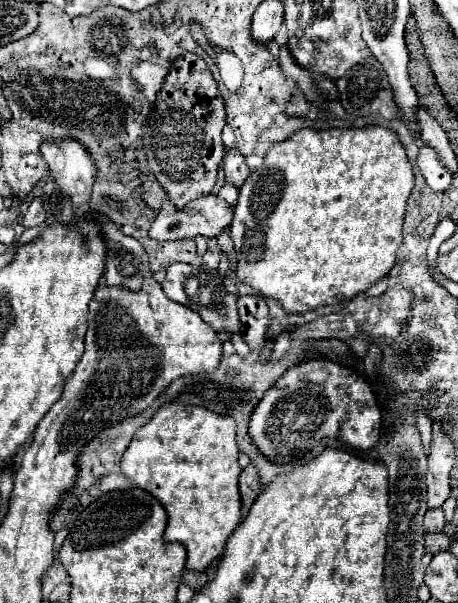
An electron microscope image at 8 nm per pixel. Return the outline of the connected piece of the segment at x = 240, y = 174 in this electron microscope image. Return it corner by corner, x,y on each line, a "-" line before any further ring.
231,149
225,153
223,165
225,165
225,181
233,187
241,187
251,173
249,167
245,165
245,157
237,149

